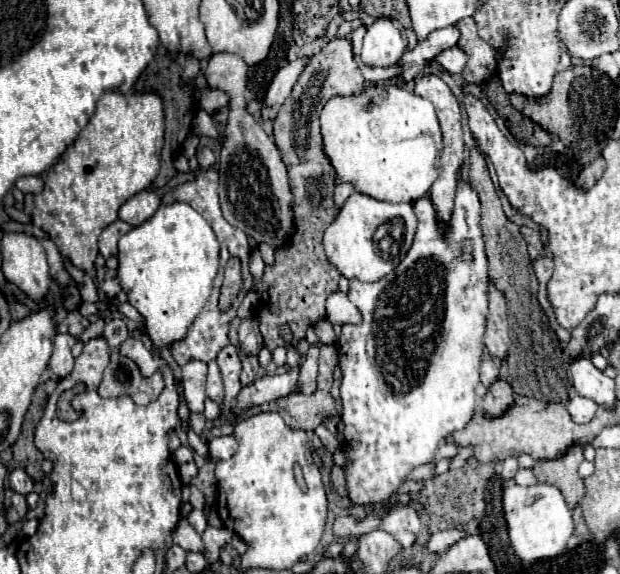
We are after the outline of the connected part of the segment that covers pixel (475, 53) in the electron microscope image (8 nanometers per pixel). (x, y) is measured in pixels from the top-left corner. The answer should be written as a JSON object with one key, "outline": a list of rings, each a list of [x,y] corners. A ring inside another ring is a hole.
{"outline":[[[473,18],[461,20],[457,26],[461,28],[459,44],[465,48],[465,52],[469,52],[469,64],[465,66],[463,78],[471,84],[483,84],[497,68],[497,52],[477,36]]]}

